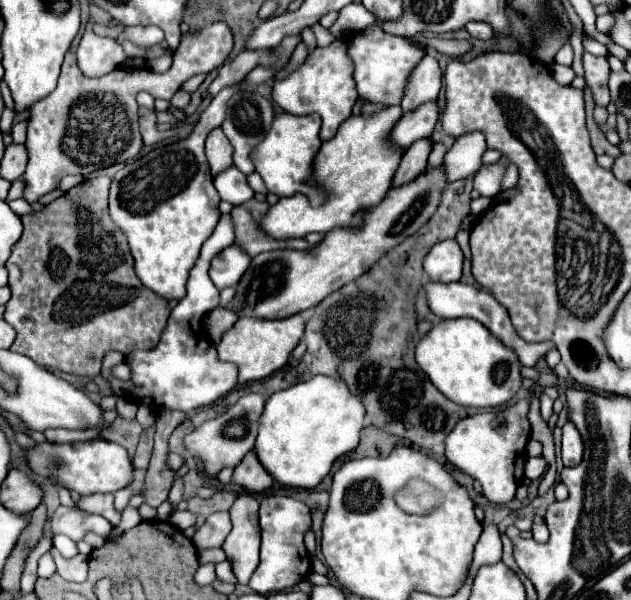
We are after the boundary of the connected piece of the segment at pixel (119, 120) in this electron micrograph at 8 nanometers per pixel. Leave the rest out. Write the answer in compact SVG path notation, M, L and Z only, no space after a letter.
M220 20L202 28L200 32L188 32L174 52L174 62L168 72L126 72L126 68L118 66L100 78L86 78L76 64L76 54L68 50L56 90L30 106L28 138L24 144L28 150L24 198L28 202L36 202L40 196L52 192L62 176L86 174L136 158L142 150L136 94L146 91L154 99L170 100L190 76L208 74L210 70L222 66L228 60L232 46L232 30Z

